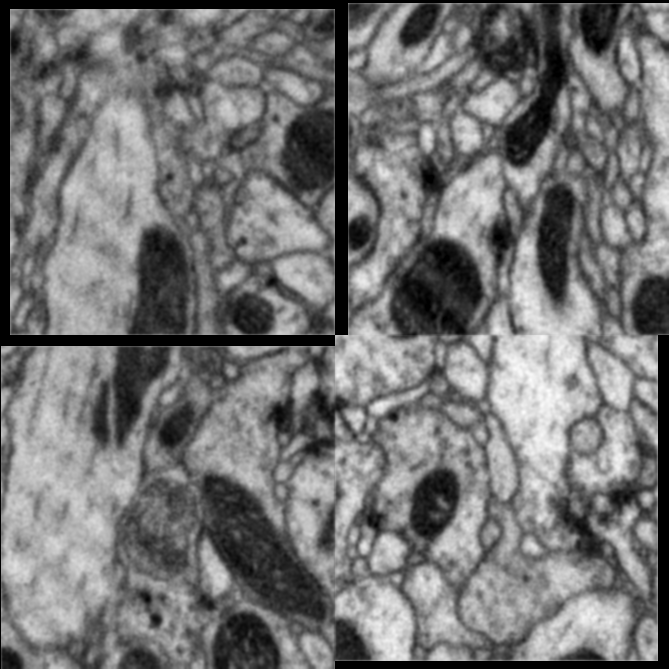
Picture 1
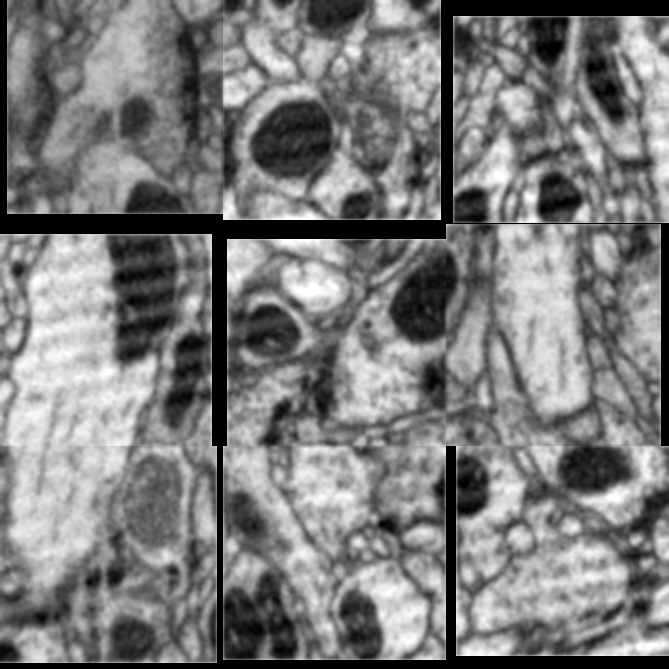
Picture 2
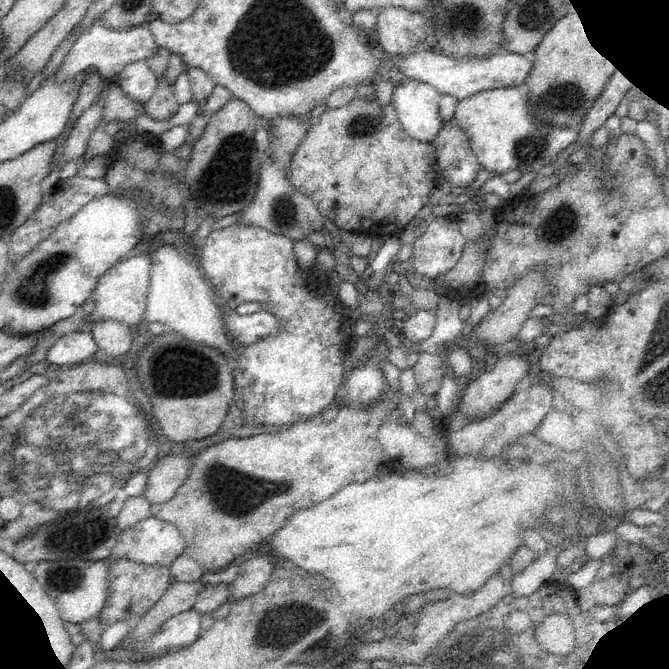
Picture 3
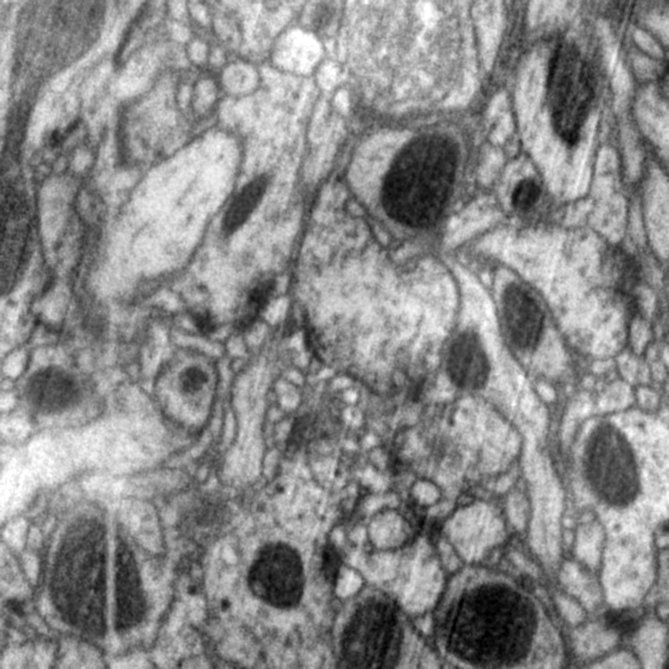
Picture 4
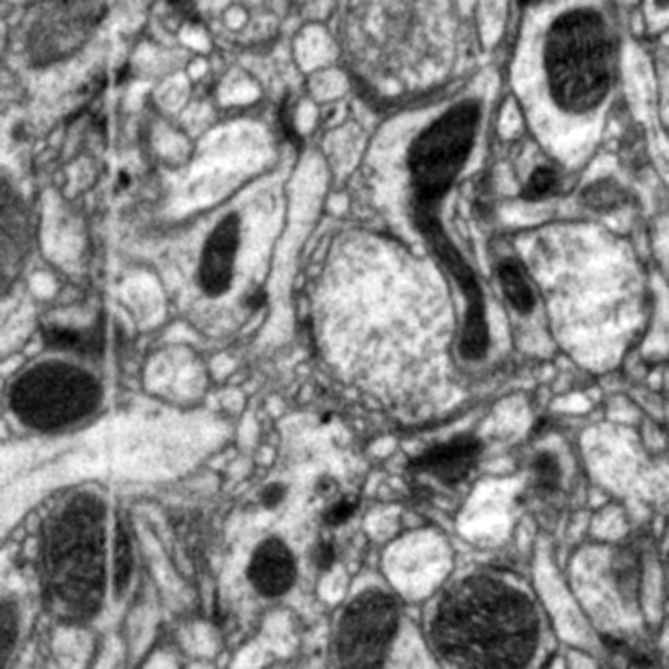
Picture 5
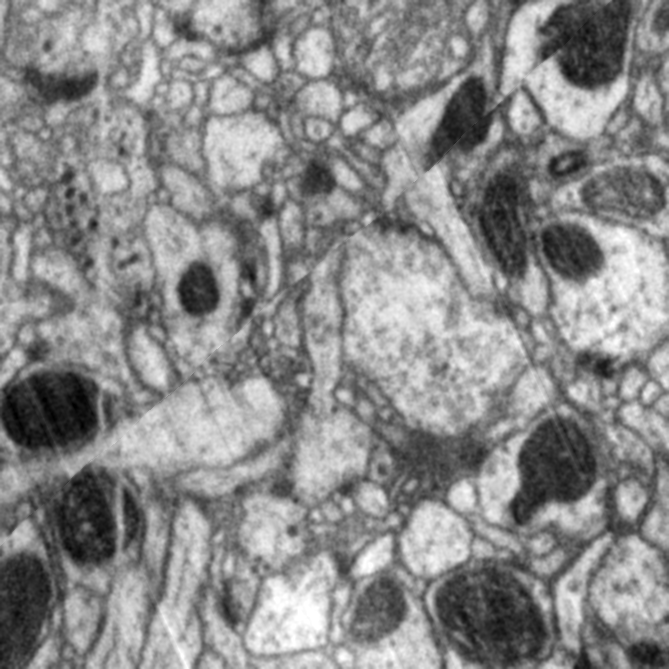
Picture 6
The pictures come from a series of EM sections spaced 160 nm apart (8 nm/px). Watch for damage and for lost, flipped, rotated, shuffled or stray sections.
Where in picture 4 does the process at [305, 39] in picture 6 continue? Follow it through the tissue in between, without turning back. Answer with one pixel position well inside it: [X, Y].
[300, 50]

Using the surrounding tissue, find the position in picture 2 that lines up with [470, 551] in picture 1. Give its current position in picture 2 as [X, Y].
[490, 546]

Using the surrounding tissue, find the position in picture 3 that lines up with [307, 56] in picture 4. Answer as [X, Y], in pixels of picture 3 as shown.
[132, 528]

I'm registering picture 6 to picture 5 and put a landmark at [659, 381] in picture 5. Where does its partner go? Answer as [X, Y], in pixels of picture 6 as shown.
[668, 372]

